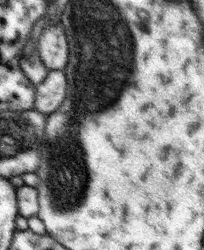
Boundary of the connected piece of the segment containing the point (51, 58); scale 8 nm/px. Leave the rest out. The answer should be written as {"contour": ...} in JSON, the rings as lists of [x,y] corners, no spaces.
{"contour":[[[62,25],[45,26],[38,37],[40,59],[48,70],[63,70],[68,63],[69,45]]]}

